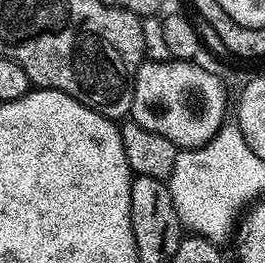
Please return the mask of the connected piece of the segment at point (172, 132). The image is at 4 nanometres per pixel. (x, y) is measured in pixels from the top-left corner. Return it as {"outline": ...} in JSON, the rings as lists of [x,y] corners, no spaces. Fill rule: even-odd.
{"outline":[[[172,57],[157,59],[154,63],[142,62],[141,67],[133,76],[133,109],[132,122],[151,129],[167,137],[178,149],[201,147],[211,139],[226,122],[225,119],[225,87],[221,79],[213,71],[200,67],[200,62],[186,61]]]}

